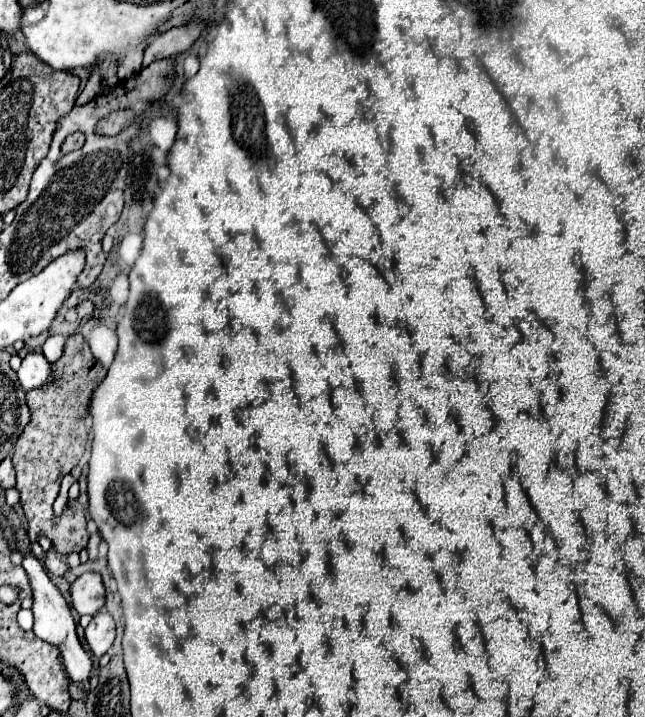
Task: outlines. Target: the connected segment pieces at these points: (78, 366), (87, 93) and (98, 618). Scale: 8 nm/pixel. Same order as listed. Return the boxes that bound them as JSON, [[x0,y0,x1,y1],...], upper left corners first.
[[12,335,106,555],[76,63,100,105],[84,611,114,659]]

